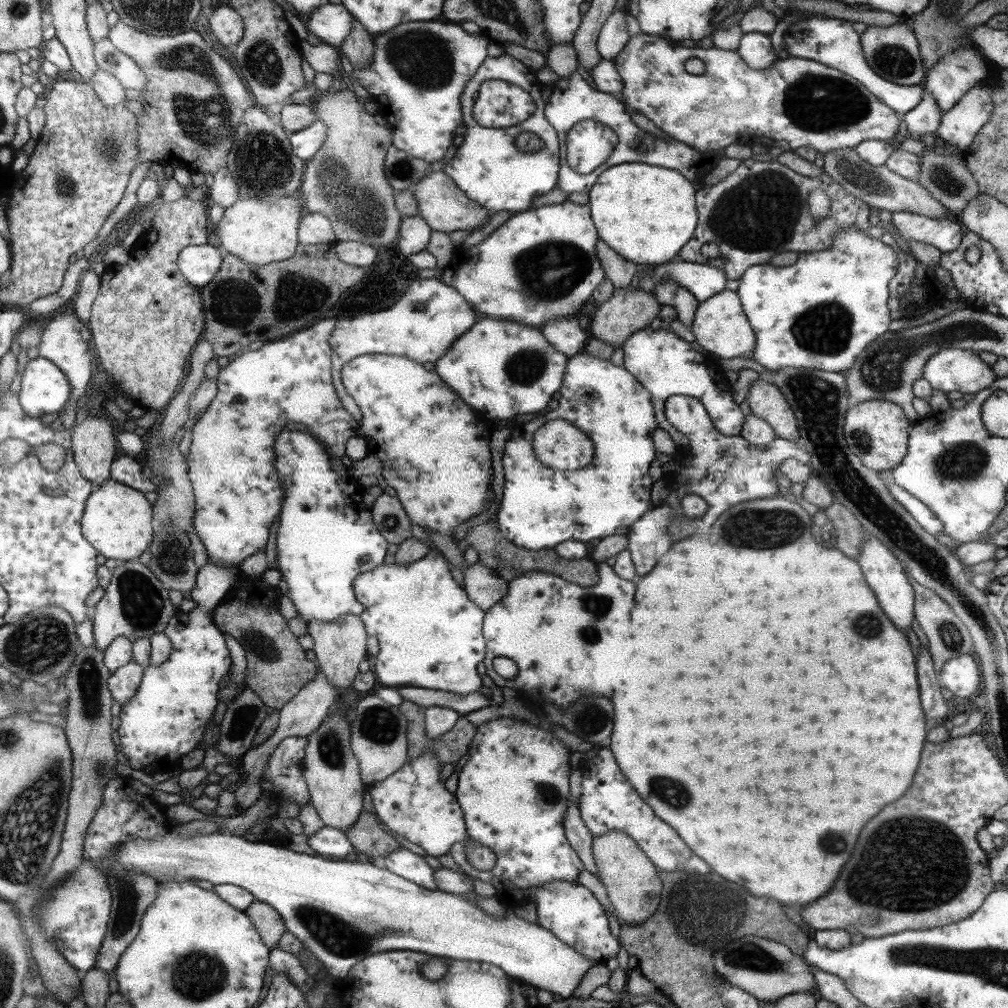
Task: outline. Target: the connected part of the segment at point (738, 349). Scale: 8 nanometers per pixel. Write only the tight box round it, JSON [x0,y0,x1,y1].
[688,290,757,359]

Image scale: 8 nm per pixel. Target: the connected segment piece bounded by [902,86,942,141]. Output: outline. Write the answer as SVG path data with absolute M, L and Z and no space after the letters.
M922 86L922 102L917 108L902 116L908 133L914 140L920 141L922 136L934 134L938 131L941 122L942 110L938 108L936 100L932 98L932 94Z

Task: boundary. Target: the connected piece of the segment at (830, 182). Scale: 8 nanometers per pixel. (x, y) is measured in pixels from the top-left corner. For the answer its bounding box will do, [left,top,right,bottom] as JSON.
[680,159,917,298]

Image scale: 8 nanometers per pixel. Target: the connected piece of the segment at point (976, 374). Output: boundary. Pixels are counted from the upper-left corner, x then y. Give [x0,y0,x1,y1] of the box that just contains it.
[923,349,998,395]

